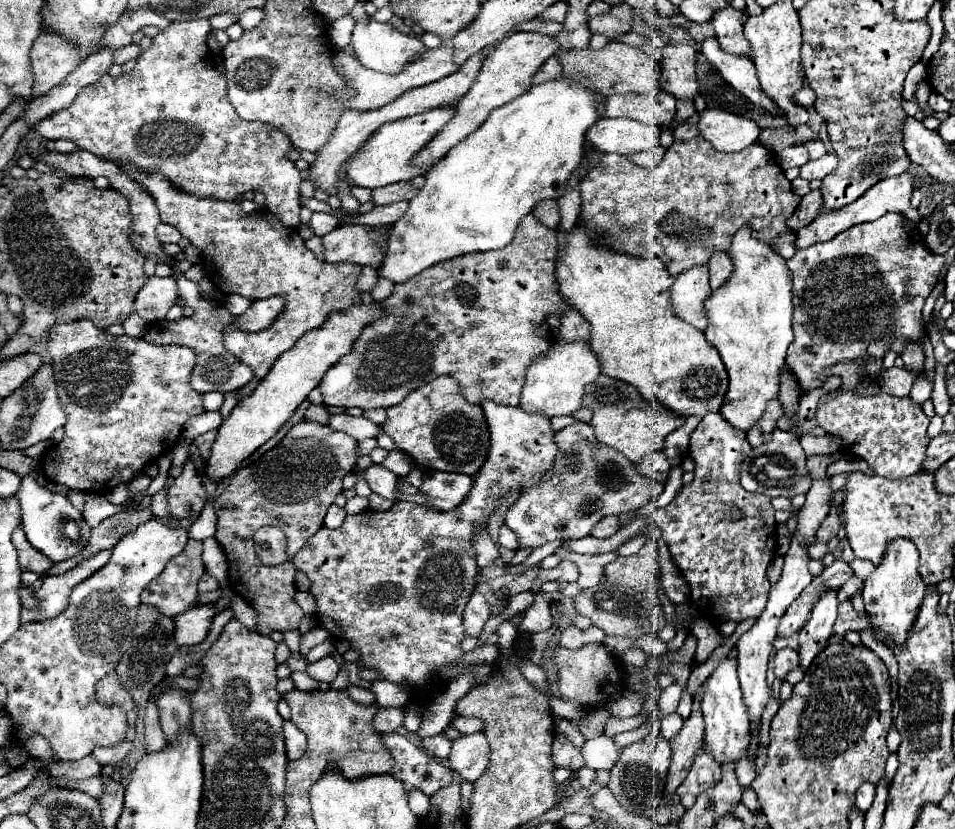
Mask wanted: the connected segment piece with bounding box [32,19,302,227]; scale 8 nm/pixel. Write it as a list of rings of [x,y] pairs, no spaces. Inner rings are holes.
[[[208,19],[174,21],[166,31],[154,37],[150,49],[138,57],[132,73],[120,77],[104,75],[94,85],[84,87],[68,109],[42,119],[32,127],[32,131],[50,141],[74,141],[80,149],[94,153],[102,161],[120,165],[128,161],[136,171],[162,173],[178,191],[194,197],[236,201],[246,191],[260,189],[268,199],[270,213],[274,213],[286,227],[298,227],[302,209],[298,201],[302,177],[286,157],[292,143],[274,127],[260,121],[244,121],[236,115],[226,97],[226,79],[216,73],[214,55],[206,45],[210,31],[212,27]]]

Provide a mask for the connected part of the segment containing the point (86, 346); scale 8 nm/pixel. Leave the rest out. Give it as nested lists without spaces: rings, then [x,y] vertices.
[[[78,319],[76,323],[56,323],[50,329],[48,351],[54,361],[58,397],[68,415],[64,439],[58,445],[48,447],[42,455],[42,471],[52,483],[96,493],[128,483],[136,471],[142,471],[146,463],[156,461],[170,451],[170,445],[178,443],[188,417],[204,411],[202,395],[190,387],[194,353],[188,347],[162,347],[128,335],[114,337],[108,331],[94,327],[92,321]]]

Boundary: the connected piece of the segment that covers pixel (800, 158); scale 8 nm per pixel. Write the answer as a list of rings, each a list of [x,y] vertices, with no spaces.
[[[790,145],[776,153],[776,161],[780,163],[782,169],[802,167],[808,161],[808,151],[804,149],[804,145]]]

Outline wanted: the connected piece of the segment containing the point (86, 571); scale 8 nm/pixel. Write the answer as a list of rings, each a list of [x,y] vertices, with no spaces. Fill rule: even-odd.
[[[110,549],[100,551],[94,557],[82,561],[78,567],[74,567],[74,569],[62,573],[62,575],[44,577],[42,587],[34,593],[38,607],[34,607],[34,609],[22,607],[22,611],[20,611],[20,625],[58,617],[66,609],[68,595],[74,589],[74,585],[78,585],[80,581],[90,577],[94,571],[104,567],[108,563],[108,559],[110,559],[110,553],[112,553]]]

